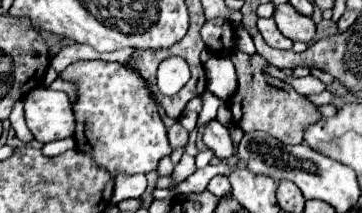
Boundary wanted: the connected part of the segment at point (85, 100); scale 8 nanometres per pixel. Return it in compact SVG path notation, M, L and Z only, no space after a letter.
M76 61L60 77L78 83L78 99L74 105L76 115L76 149L90 153L100 167L106 167L112 175L116 171L122 173L146 173L154 171L158 161L172 153L172 147L166 137L166 127L158 115L158 107L150 97L146 81L126 65L120 63L106 63L106 61Z

